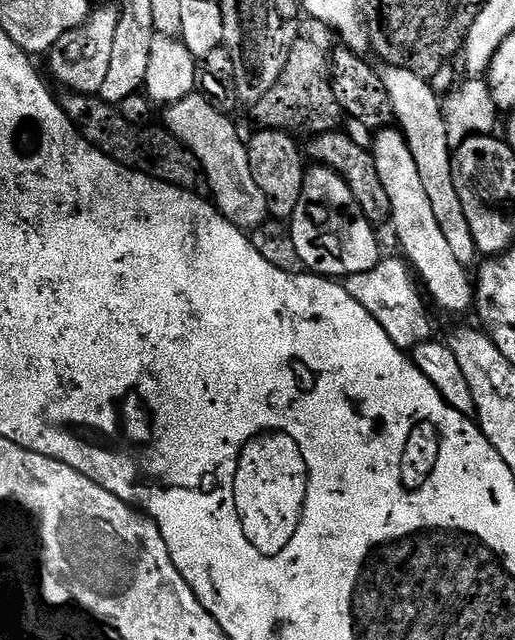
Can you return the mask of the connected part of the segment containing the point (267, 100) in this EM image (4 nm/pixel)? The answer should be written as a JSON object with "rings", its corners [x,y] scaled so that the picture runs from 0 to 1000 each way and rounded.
{"rings":[[[606,27],[583,31],[581,58],[557,88],[557,103],[546,123],[538,123],[538,130],[530,130],[530,136],[522,136],[522,142],[515,142],[515,148],[485,166],[505,203],[546,202],[581,211],[586,202],[598,202],[598,209],[610,211],[647,208],[660,200],[662,172],[643,141],[639,106],[652,70],[652,53],[637,39]]]}

